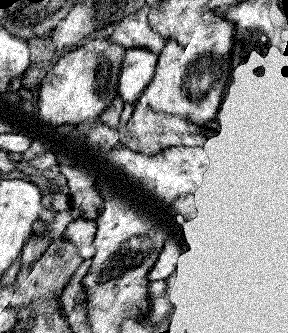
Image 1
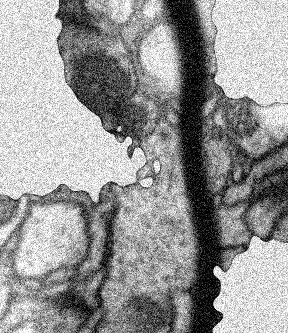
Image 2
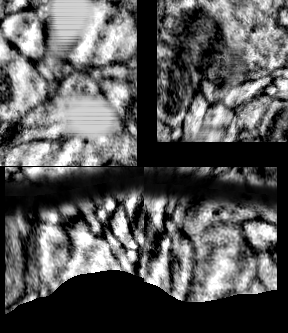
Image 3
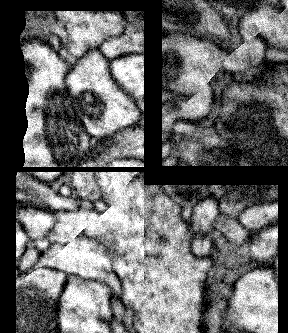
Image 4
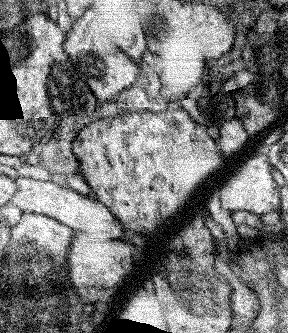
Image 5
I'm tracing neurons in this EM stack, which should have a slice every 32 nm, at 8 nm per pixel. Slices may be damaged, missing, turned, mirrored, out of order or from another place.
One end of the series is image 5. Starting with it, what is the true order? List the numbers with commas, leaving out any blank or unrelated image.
5, 2, 4, 3, 1

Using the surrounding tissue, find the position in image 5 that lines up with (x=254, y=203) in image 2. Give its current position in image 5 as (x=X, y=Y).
(x=12, y=179)

